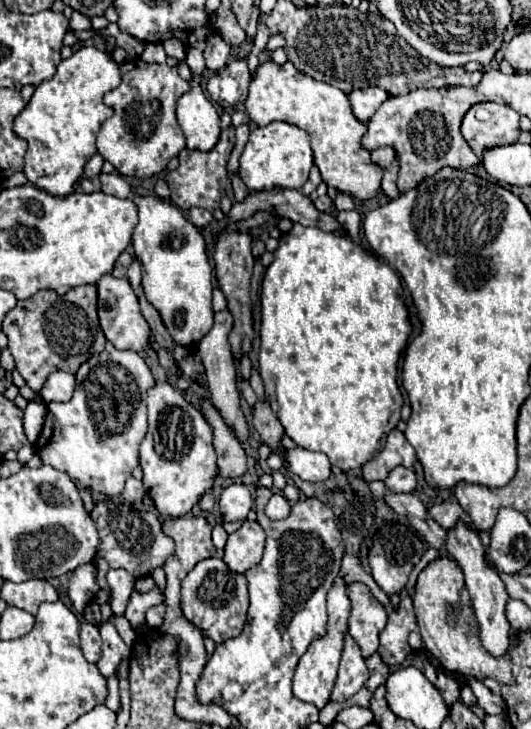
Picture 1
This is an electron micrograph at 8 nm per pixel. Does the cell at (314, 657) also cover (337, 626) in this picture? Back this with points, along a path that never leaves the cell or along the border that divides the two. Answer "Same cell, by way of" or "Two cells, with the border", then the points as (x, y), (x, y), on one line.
Same cell, by way of (327, 645)

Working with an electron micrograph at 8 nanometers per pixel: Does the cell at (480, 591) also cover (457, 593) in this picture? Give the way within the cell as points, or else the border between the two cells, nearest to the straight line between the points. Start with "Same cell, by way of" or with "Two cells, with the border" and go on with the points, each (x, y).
Two cells, with the border (449, 556), (452, 556), (461, 567), (461, 570), (463, 570), (465, 584), (472, 600), (473, 612), (475, 613), (479, 631)

